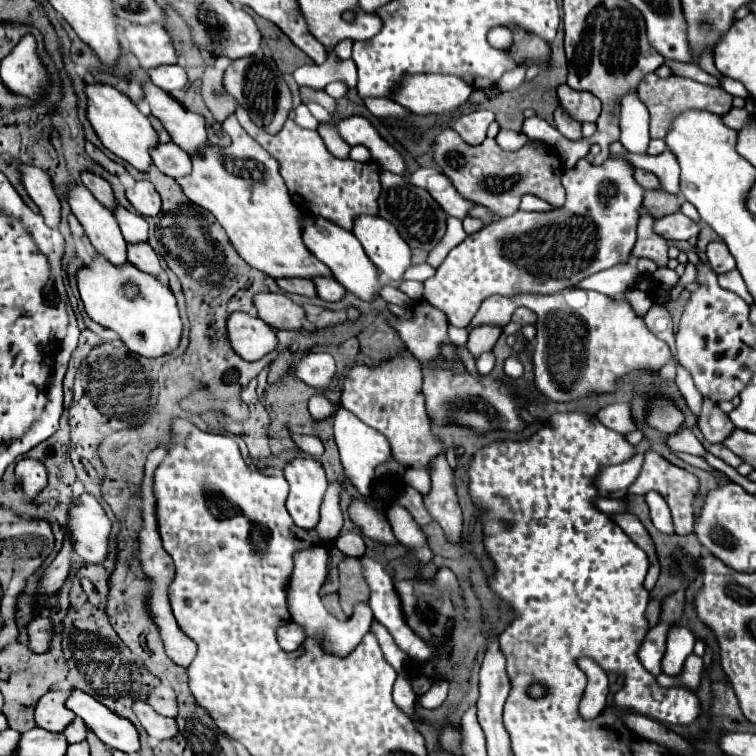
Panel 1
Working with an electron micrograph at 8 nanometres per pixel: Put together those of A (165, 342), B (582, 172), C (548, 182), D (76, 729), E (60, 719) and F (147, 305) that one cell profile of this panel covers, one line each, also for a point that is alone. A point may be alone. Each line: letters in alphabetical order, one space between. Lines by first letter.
A F
B
C
D
E

